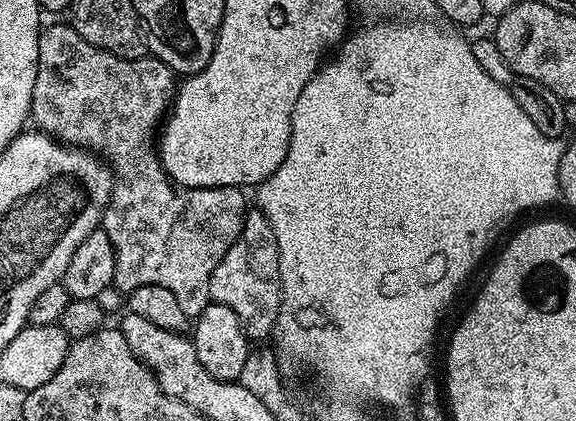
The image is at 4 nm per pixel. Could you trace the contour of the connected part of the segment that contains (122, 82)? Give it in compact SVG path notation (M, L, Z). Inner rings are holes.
M68 22L53 23L50 27L48 24L42 26L39 37L31 119L36 130L45 132L57 142L104 153L111 160L115 182L105 215L101 218L101 227L107 237L111 237L115 249L113 287L128 293L143 285L163 285L163 289L178 299L183 313L196 317L211 301L211 273L215 273L215 265L223 261L227 249L231 249L239 237L247 204L246 192L240 187L191 187L178 193L161 167L158 152L149 148L149 142L152 139L154 142L155 132L170 110L178 86L174 71L159 58L124 59L83 41Z

